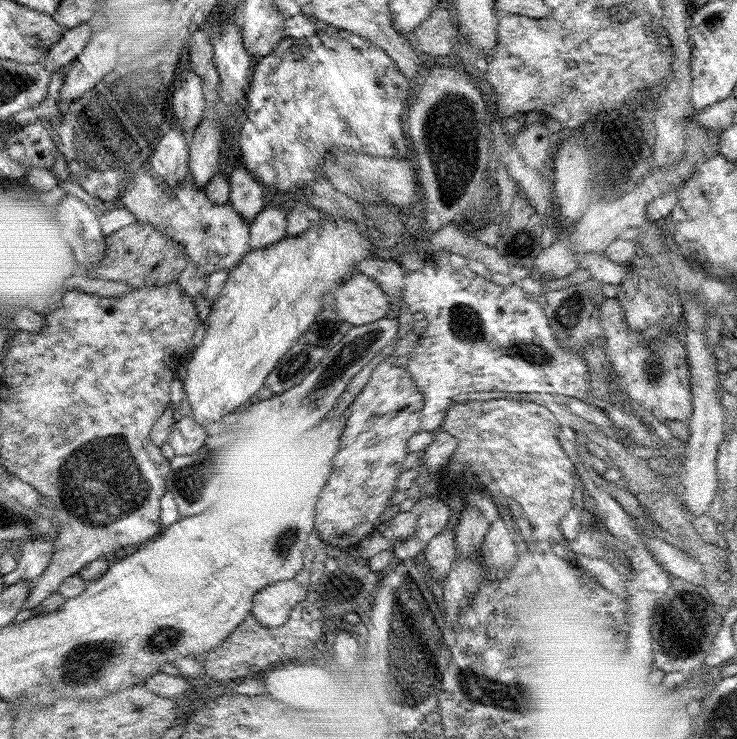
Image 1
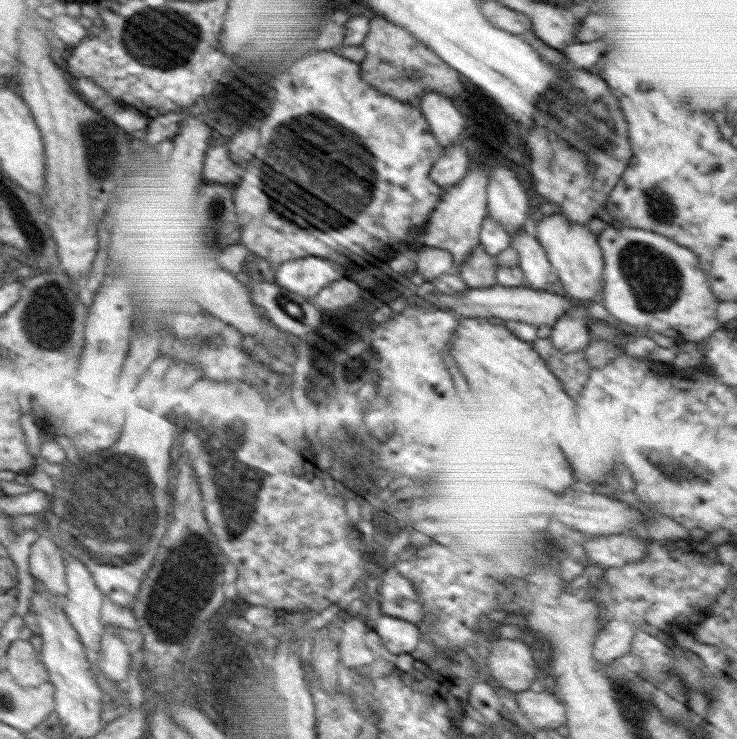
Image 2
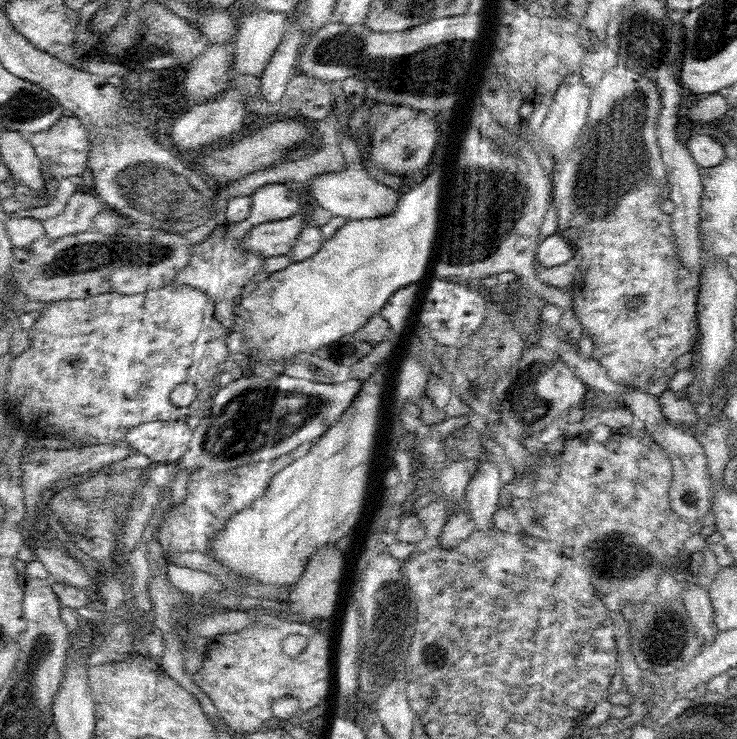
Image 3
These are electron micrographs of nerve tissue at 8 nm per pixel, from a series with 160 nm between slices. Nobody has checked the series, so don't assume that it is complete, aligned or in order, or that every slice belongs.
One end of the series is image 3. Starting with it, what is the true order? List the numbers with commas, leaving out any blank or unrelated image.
3, 1, 2

